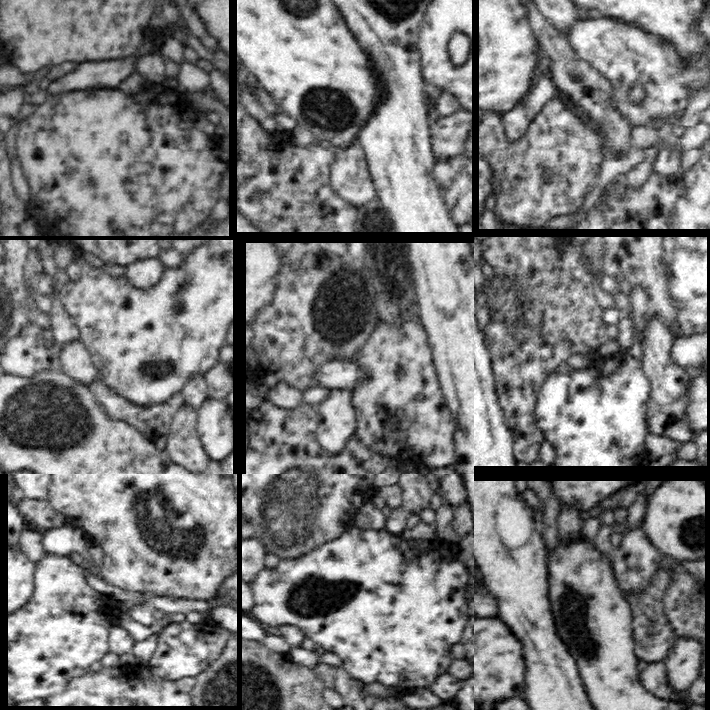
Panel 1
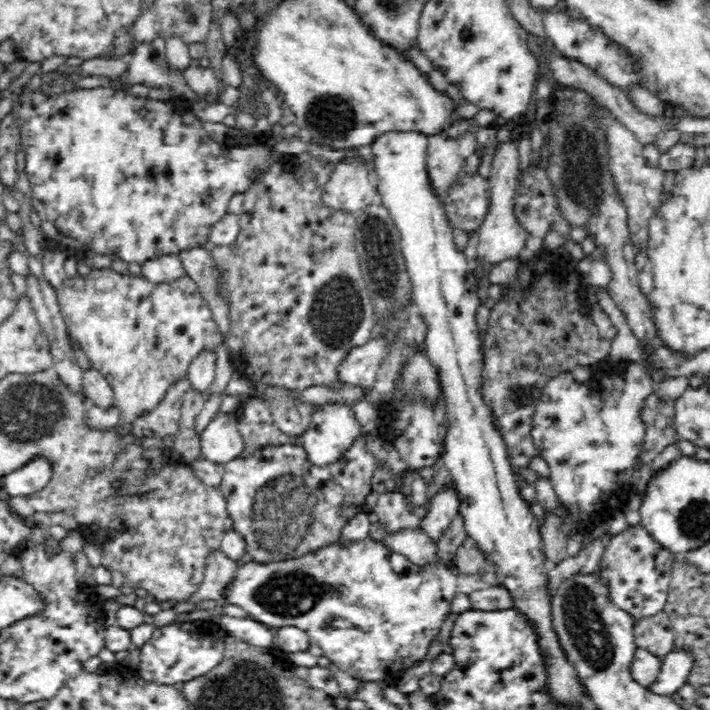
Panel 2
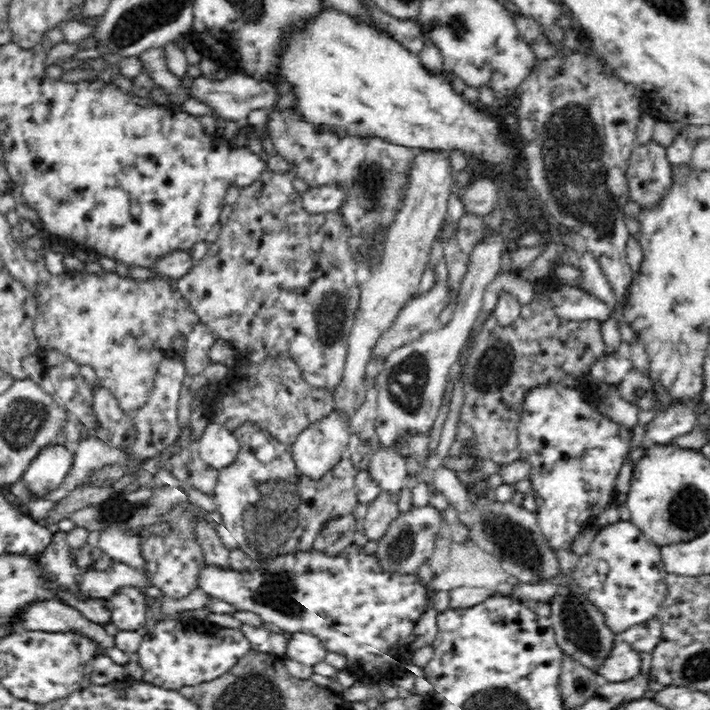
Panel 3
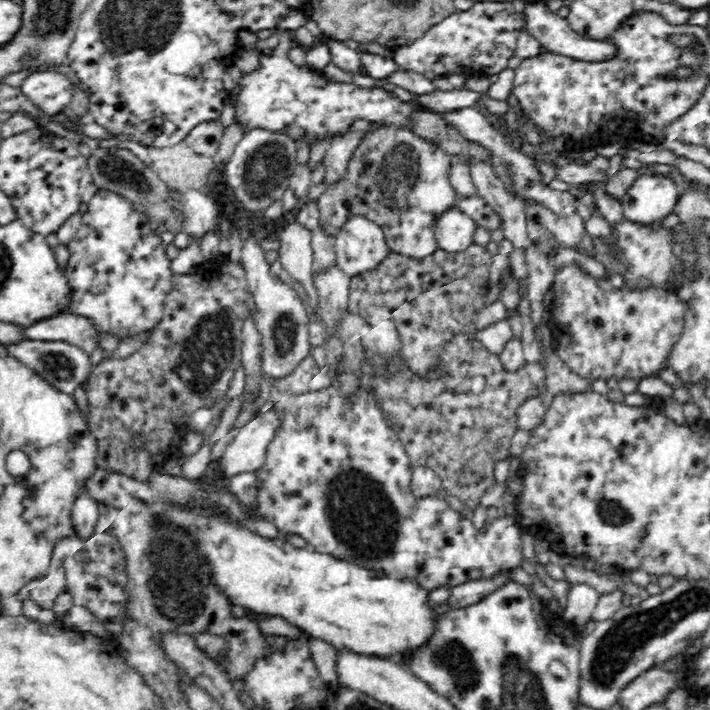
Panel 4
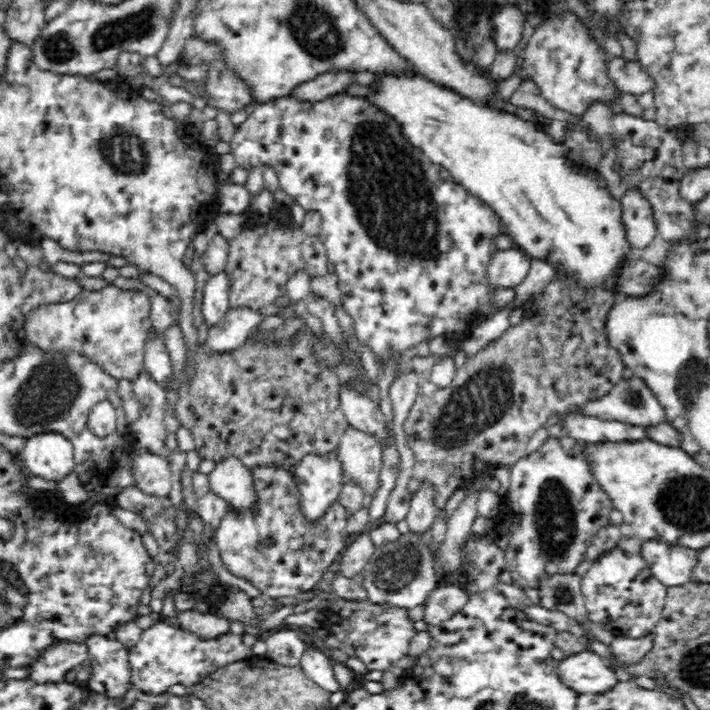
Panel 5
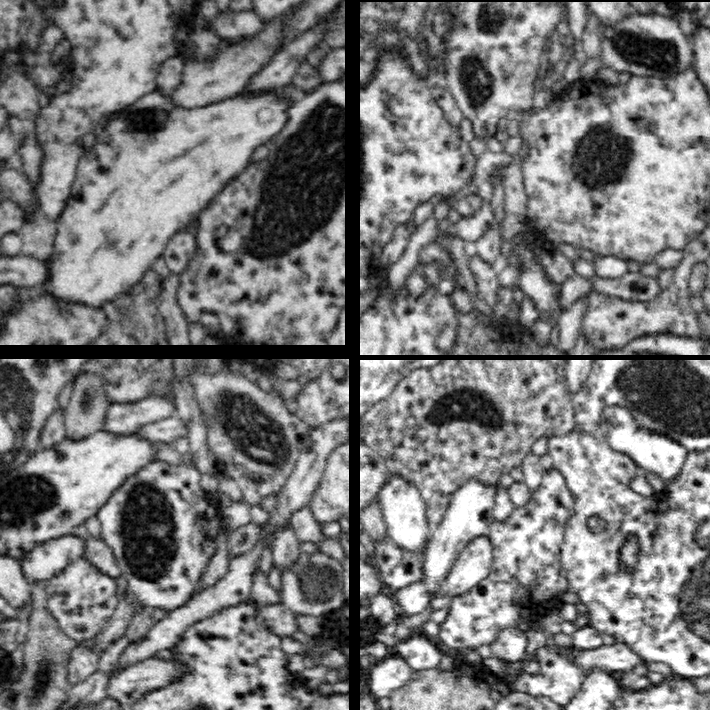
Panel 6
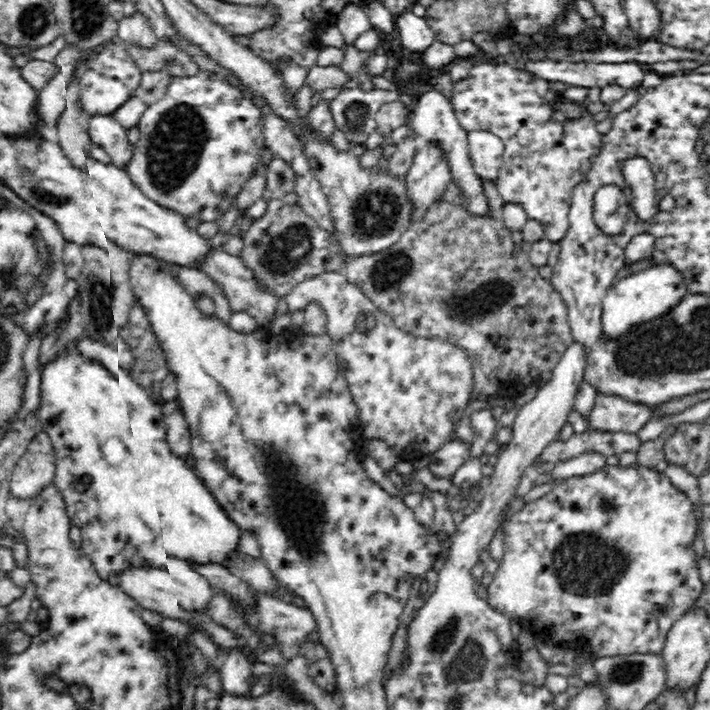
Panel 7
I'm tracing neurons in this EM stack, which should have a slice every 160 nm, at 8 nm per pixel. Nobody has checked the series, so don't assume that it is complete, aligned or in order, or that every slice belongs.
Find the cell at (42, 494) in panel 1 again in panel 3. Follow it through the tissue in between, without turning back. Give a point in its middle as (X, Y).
(49, 471)

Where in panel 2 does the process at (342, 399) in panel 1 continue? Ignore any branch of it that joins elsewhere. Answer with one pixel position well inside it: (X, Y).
(333, 428)

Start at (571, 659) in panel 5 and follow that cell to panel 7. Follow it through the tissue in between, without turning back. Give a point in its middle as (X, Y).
(235, 19)

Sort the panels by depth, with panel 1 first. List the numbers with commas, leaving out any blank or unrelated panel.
1, 2, 3, 4, 5, 6, 7

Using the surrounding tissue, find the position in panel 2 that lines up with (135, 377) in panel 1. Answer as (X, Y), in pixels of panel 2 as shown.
(139, 374)

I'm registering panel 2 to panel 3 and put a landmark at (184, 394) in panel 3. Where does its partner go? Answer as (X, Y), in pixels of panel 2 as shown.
(191, 399)

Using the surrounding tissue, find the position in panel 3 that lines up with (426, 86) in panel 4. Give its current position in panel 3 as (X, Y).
(238, 618)

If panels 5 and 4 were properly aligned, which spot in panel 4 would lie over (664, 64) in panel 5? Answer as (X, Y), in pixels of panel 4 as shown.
(107, 688)

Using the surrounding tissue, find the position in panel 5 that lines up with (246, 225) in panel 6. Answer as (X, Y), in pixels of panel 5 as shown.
(453, 235)

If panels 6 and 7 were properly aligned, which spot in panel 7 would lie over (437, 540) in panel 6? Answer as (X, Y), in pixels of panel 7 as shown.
(449, 176)

